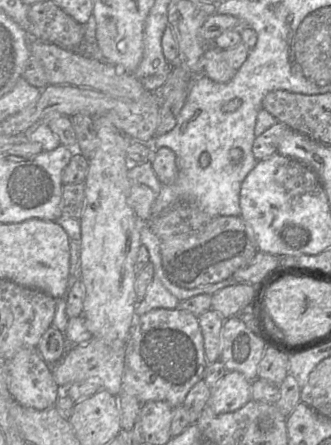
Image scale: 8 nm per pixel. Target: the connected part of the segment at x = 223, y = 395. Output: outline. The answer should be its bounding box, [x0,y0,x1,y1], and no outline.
[208,371,251,413]

